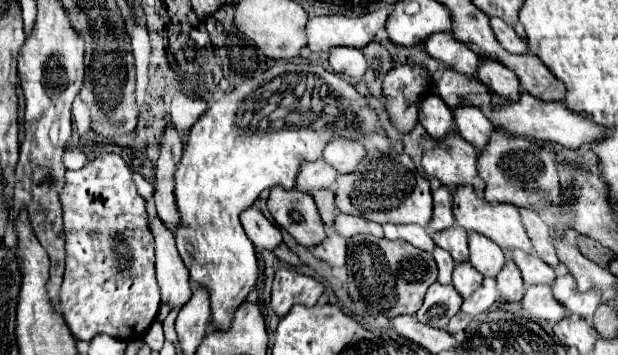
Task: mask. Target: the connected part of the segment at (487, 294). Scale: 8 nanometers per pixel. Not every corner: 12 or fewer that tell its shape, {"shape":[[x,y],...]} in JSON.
{"shape":[[485,278],[461,304],[469,316],[487,312],[497,300],[495,278]]}

